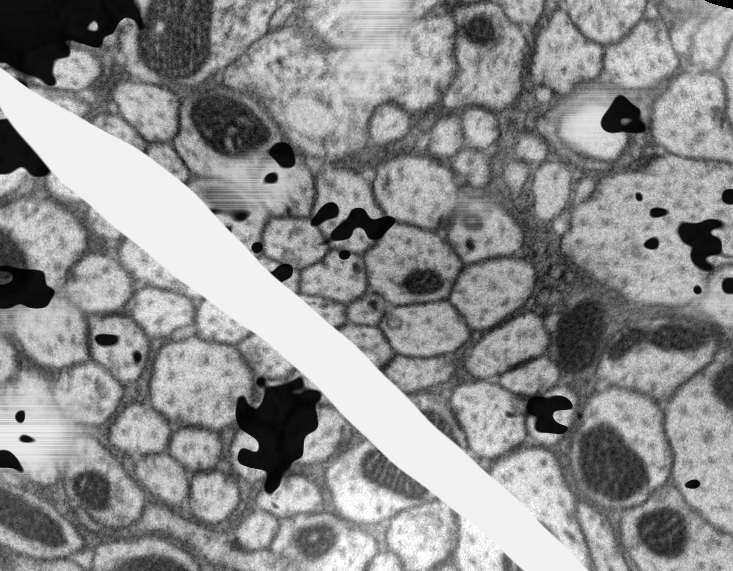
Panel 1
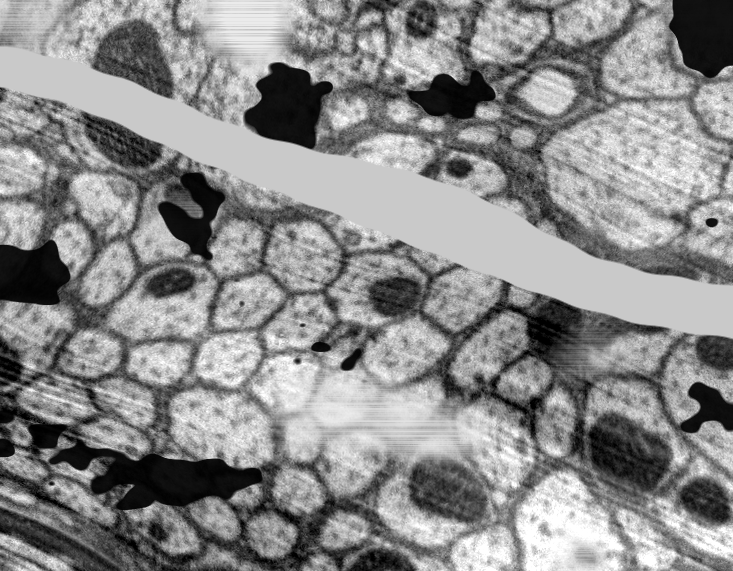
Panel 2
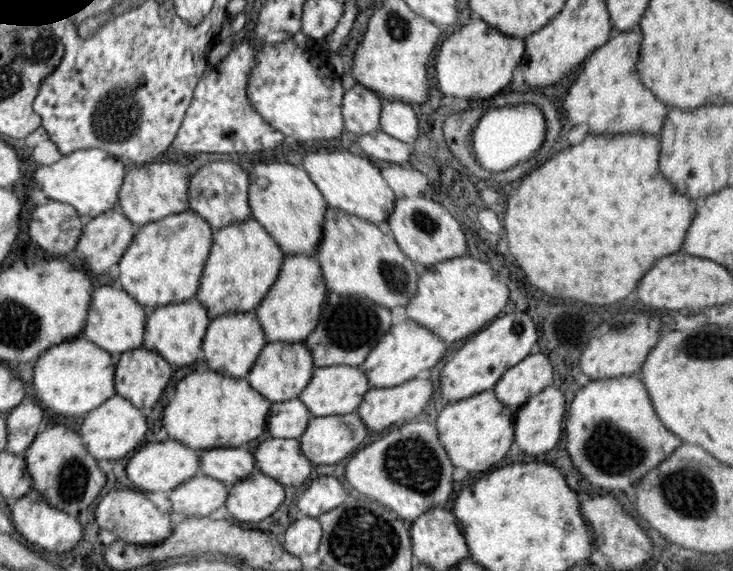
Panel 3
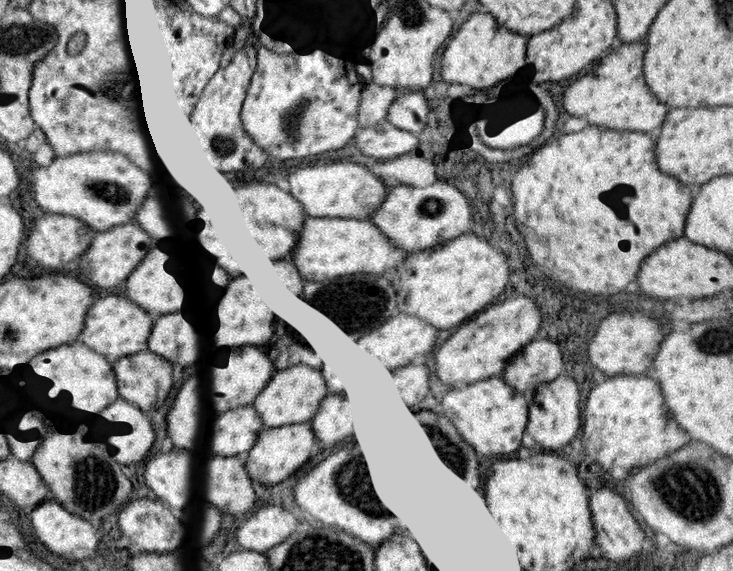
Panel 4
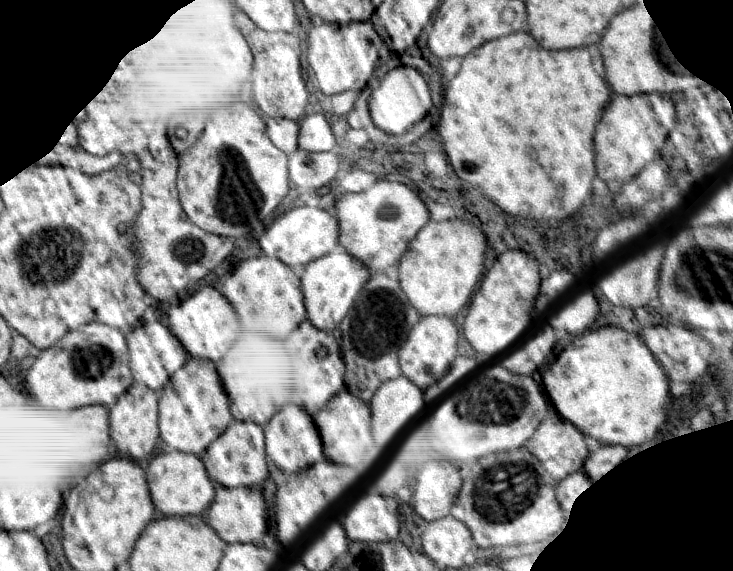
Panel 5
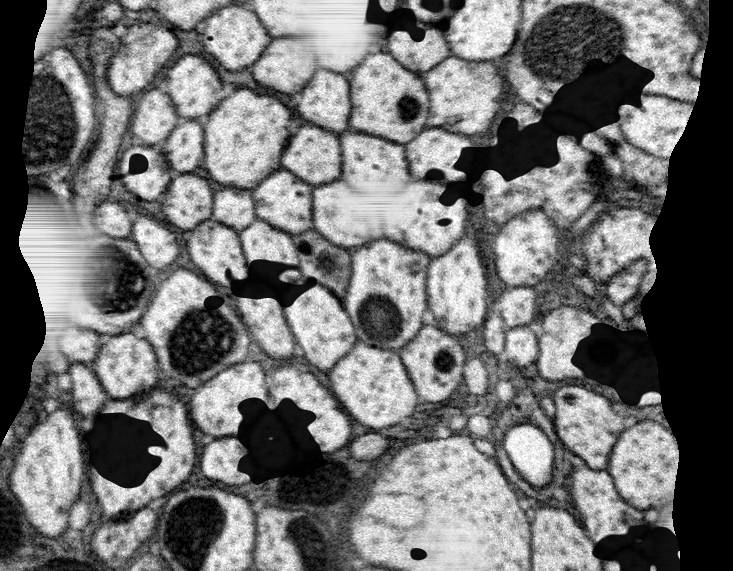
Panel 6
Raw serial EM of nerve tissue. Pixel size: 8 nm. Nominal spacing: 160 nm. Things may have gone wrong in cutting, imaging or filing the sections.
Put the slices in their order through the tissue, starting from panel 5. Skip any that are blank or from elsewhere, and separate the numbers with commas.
5, 4, 3, 6, 2, 1

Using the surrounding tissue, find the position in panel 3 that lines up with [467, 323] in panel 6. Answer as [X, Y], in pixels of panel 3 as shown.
[387, 178]

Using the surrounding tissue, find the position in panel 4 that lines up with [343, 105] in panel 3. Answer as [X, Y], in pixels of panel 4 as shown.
[353, 109]

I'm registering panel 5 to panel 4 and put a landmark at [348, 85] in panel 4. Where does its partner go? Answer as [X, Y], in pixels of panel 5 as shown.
[256, 137]

